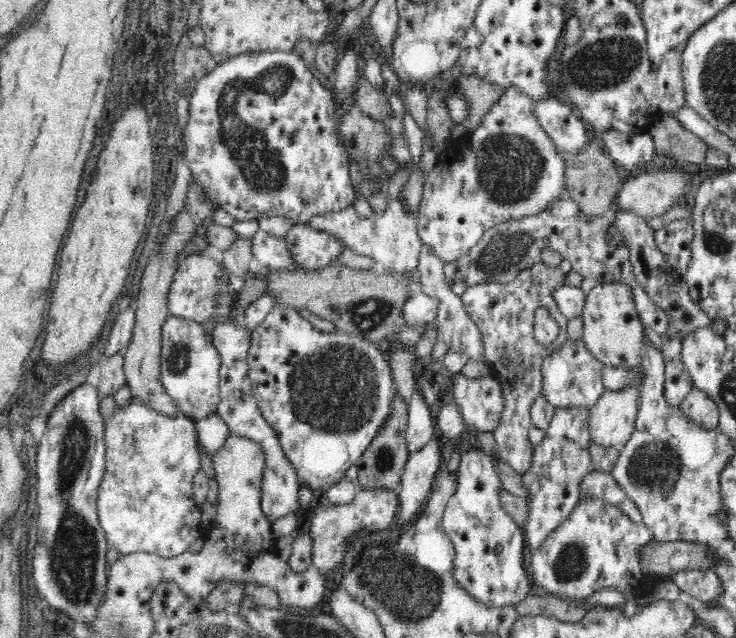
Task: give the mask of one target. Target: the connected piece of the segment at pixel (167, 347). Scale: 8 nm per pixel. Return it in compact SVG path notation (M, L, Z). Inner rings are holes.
M168 316L161 330L161 383L167 393L176 401L183 416L200 421L216 414L220 400L219 378L221 377L221 356L211 342L202 325L192 319Z

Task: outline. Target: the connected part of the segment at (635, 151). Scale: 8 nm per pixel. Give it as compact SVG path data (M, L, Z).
M610 131L603 134L603 141L612 160L629 171L650 161L654 152L654 141L648 133L628 135Z

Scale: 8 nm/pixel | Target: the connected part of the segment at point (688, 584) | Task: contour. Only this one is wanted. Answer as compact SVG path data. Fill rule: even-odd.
M707 571L681 572L671 575L672 581L695 599L710 602L720 594L718 577Z

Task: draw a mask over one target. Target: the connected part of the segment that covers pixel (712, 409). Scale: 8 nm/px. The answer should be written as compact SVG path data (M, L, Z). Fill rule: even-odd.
M694 385L680 406L694 422L709 430L716 430L719 424L720 409L708 392Z

